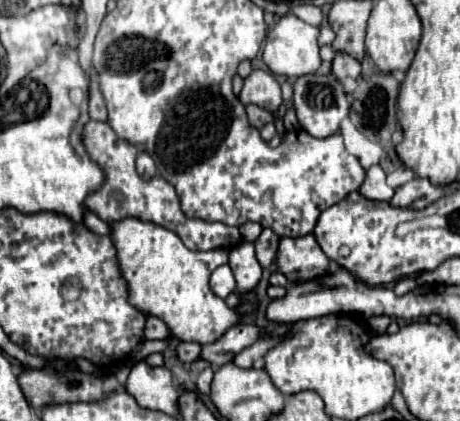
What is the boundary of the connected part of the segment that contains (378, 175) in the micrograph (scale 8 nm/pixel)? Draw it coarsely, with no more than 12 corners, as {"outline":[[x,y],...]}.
{"outline":[[371,166],[359,192],[369,200],[389,200],[393,188],[381,166]]}

